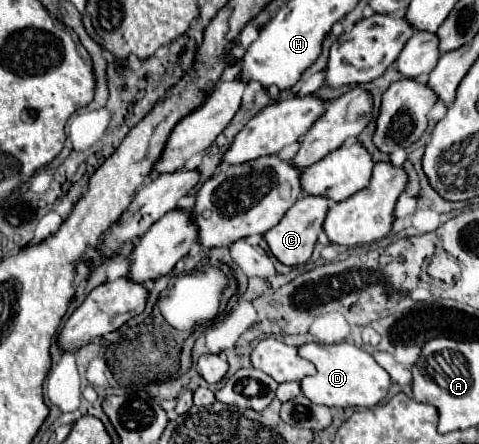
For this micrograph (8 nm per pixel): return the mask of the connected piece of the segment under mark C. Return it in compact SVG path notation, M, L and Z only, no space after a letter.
M305 193L287 213L285 217L265 233L265 241L271 249L271 253L285 265L297 265L309 261L313 247L317 243L319 233L323 231L323 221L329 211L329 199L323 195L309 195Z

